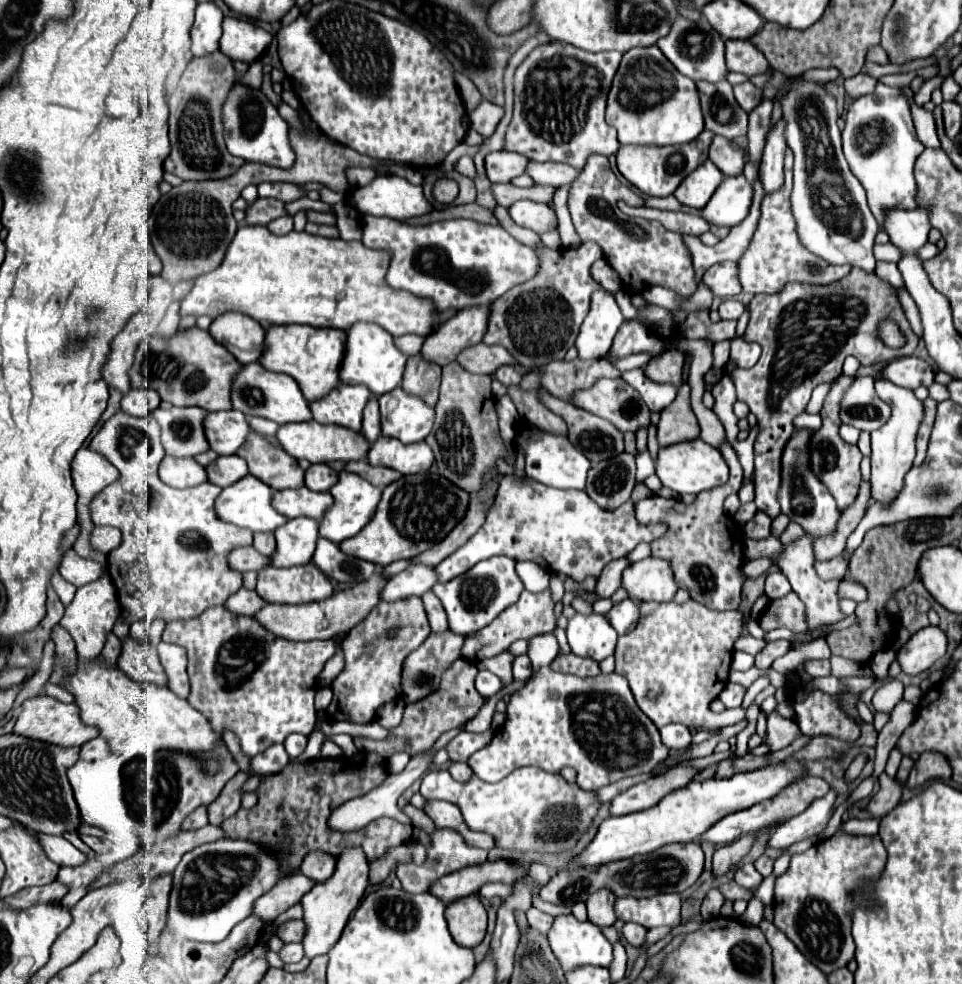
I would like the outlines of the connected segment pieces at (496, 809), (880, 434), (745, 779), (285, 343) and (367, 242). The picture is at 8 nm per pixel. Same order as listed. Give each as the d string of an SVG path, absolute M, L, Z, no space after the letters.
M518 768L502 782L488 784L474 776L468 784L452 780L448 770L428 772L420 786L427 800L446 800L460 808L470 830L494 836L498 848L538 854L560 854L572 850L582 834L588 832L600 810L596 792L586 792L578 784L568 784L562 776L554 776L542 768Z
M884 378L876 380L876 394L892 406L890 420L882 428L872 432L872 478L870 478L872 500L886 506L886 502L890 502L892 498L896 498L896 494L900 494L900 490L904 488L904 476L912 468L916 456L914 440L918 426L922 422L924 402L918 400L912 390L896 386Z
M786 762L786 764L766 766L762 770L754 770L746 774L736 774L726 780L710 778L704 782L690 782L688 786L670 792L656 806L644 812L634 812L634 814L604 820L600 824L596 838L580 854L578 862L582 862L584 866L598 866L598 864L608 864L622 858L632 858L636 854L650 854L660 846L674 844L674 842L698 842L698 838L724 816L738 810L746 810L766 798L772 798L784 786L788 786L790 782L802 776L804 776L802 762Z
M272 324L266 330L264 352L260 356L260 364L270 372L282 372L292 376L304 398L308 402L324 398L338 384L338 368L344 356L346 332L334 328L312 328L312 326L276 326Z
M362 214L362 242L368 248L392 252L388 284L396 290L432 298L438 310L488 306L510 288L530 280L538 272L538 256L520 244L502 226L488 226L470 220L444 220L424 226L410 226L386 216Z

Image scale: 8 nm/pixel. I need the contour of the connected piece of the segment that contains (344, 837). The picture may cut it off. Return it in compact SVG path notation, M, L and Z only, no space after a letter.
M360 752L352 758L316 758L308 762L288 764L280 774L264 776L260 786L256 788L258 802L250 810L238 810L230 816L222 828L228 838L242 838L258 842L278 854L284 876L298 872L302 864L302 856L310 850L326 850L328 854L338 856L346 846L364 848L370 862L380 858L388 848L406 842L412 836L412 828L408 824L400 824L390 818L378 818L370 822L366 828L350 834L338 834L328 828L328 816L340 804L356 798L360 794L368 794L372 788L380 786L386 778L386 760L378 758L378 754Z

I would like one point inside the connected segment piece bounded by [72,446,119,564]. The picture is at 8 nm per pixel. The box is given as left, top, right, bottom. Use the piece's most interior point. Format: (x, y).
(91, 472)

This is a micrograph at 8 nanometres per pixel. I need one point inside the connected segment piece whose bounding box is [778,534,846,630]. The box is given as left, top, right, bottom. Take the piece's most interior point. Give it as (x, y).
(821, 598)

